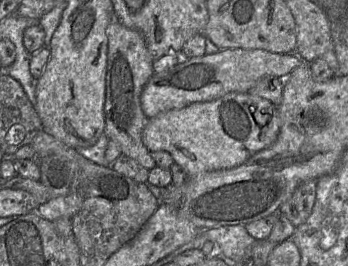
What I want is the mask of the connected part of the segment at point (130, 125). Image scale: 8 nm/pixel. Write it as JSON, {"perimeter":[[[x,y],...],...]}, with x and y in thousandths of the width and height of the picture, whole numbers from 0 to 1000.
{"perimeter":[[[336,68],[319,75],[307,102],[310,195],[302,350],[302,485],[313,530],[333,534],[353,583],[434,639],[448,613],[434,571],[408,534],[408,496],[428,444],[405,402],[408,342],[443,278],[443,226],[428,199],[414,135],[394,113],[351,90]]]}

